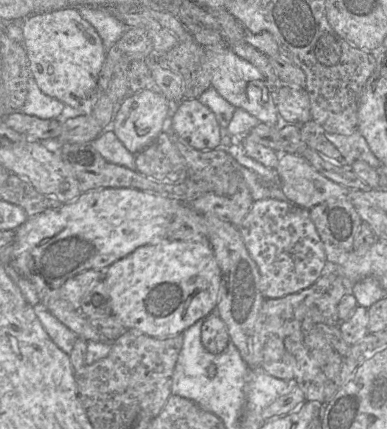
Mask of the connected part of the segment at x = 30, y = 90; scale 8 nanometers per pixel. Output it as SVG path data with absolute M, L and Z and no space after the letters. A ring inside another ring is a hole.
M30 72L28 79L27 98L23 107L21 108L21 112L26 115L35 116L45 120L57 119L62 114L64 107L65 104L63 104L61 101L47 96L41 92Z

